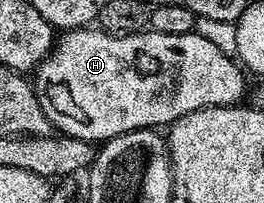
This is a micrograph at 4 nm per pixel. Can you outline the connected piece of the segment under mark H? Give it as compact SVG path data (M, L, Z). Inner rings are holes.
M91 27L88 29L68 29L65 30L55 40L54 42L54 48L50 50L49 55L47 55L46 58L44 58L43 61L41 61L40 64L38 64L38 68L36 72L33 74L32 77L32 84L34 87L34 93L38 98L40 99L40 107L44 107L44 113L48 115L48 119L50 120L51 126L59 134L68 136L68 137L75 137L76 139L84 139L85 141L92 141L95 143L105 143L110 140L111 137L118 137L121 133L131 133L133 129L152 129L155 127L169 127L174 124L175 121L179 121L184 115L188 115L192 111L196 111L197 109L207 109L208 107L220 107L221 105L237 105L239 102L241 102L243 99L242 96L247 96L248 93L248 85L246 89L246 81L244 78L242 78L242 73L244 74L244 69L241 64L237 60L235 60L234 57L229 57L228 55L224 55L224 51L219 51L219 49L214 46L214 44L209 39L204 39L204 35L200 35L198 32L192 32L192 33L185 33L184 35L164 35L163 33L156 33L153 31L143 31L140 33L107 33L105 29L101 27Z

